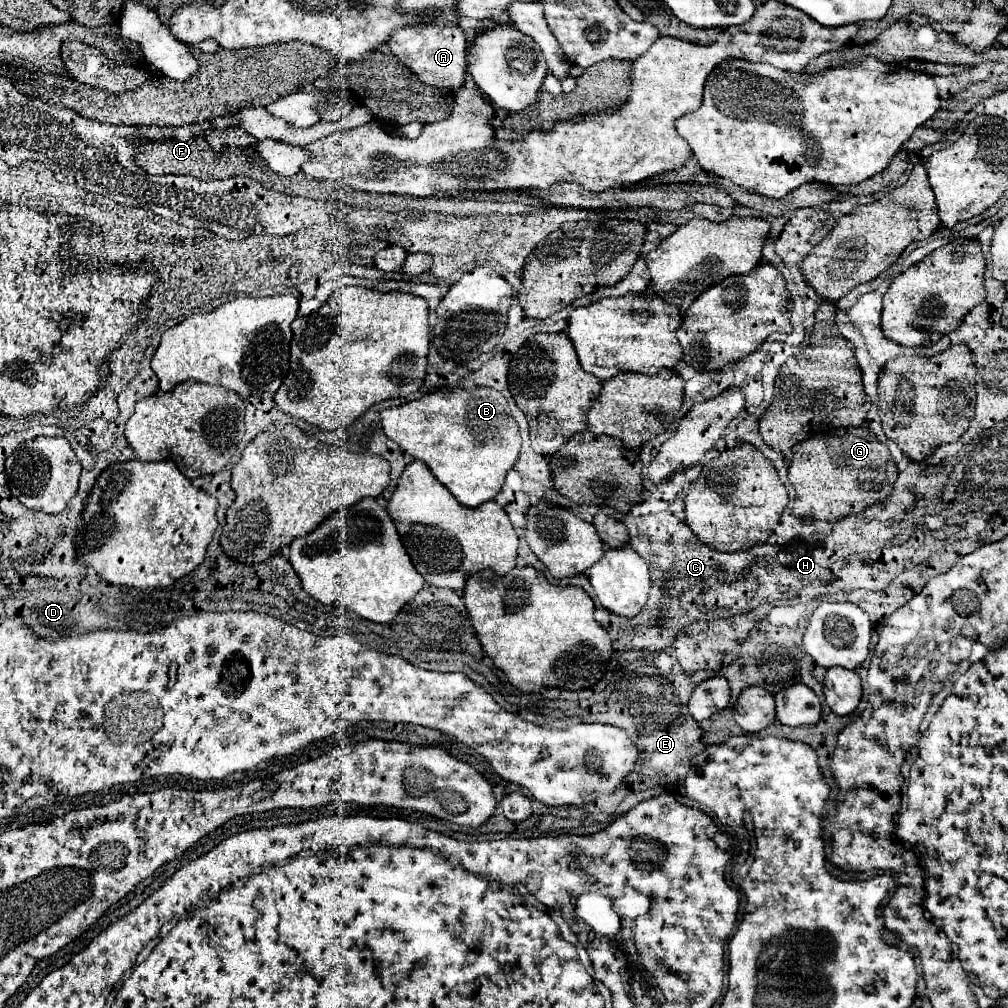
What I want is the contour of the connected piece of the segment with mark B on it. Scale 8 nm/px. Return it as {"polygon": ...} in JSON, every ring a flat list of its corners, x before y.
{"polygon":[[477,386,471,390,437,388,433,392,427,392,419,400,411,400,383,410,381,424,385,434,393,438,403,448,403,452,407,452,411,458,423,460,429,466,429,470,435,474,435,478,441,480,463,506,469,508,475,508,497,496,497,492,503,486,505,474,515,466,521,448,519,426,511,416,509,402,501,392,487,386]]}

